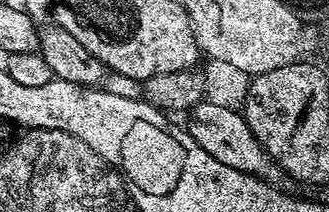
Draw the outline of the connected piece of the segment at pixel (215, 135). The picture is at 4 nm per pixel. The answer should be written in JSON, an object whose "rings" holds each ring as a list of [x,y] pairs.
{"rings":[[[204,99],[194,108],[189,109],[187,119],[189,119],[187,131],[191,134],[191,138],[195,138],[195,142],[199,142],[199,146],[203,146],[203,150],[207,150],[207,154],[211,154],[211,158],[219,158],[219,162],[223,162],[223,166],[243,170],[243,174],[258,176],[261,180],[266,180],[268,184],[274,186],[286,183],[285,172],[273,161],[271,154],[267,154],[267,150],[263,150],[263,146],[255,138],[255,134],[251,134],[251,126],[247,126],[244,115],[238,109],[215,106]]]}

